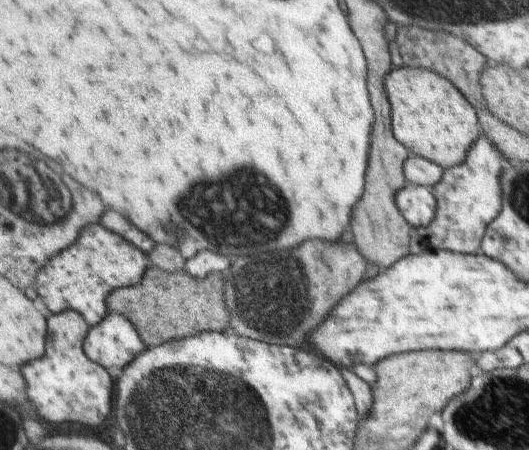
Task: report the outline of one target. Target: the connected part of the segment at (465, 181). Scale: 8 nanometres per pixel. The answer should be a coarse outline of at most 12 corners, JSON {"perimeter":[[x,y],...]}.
{"perimeter":[[482,135],[433,187],[432,249],[481,253],[502,211],[502,151]]}

